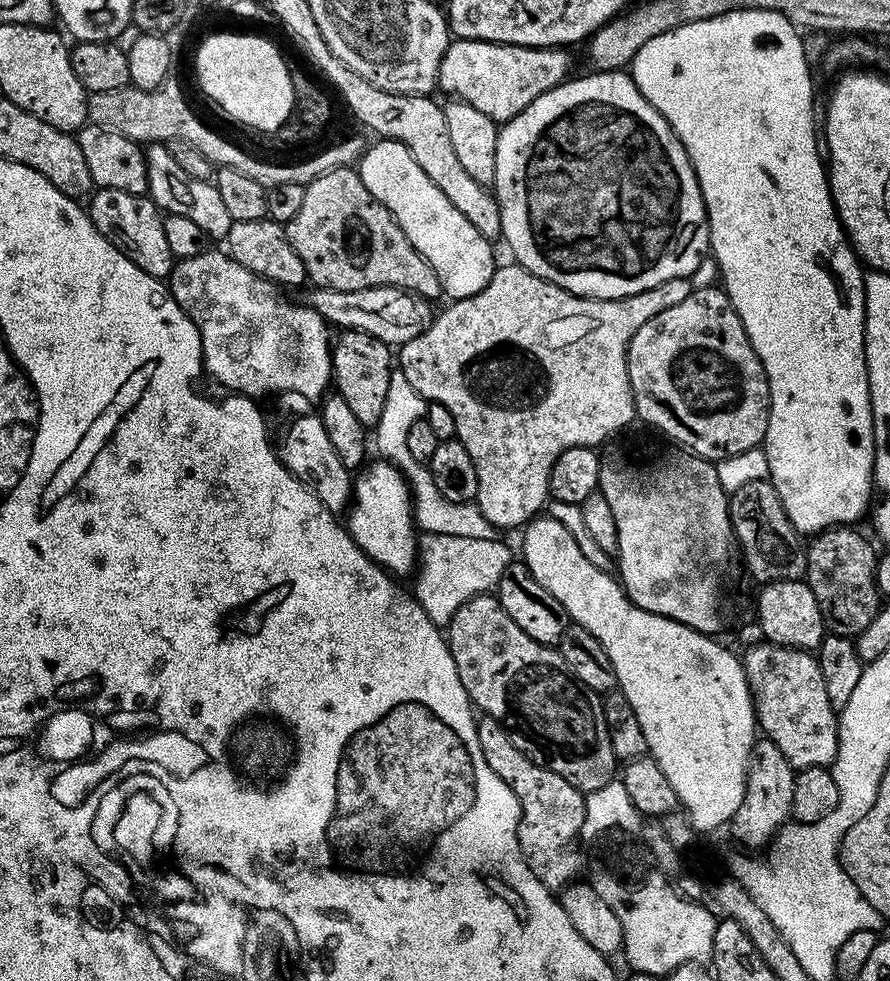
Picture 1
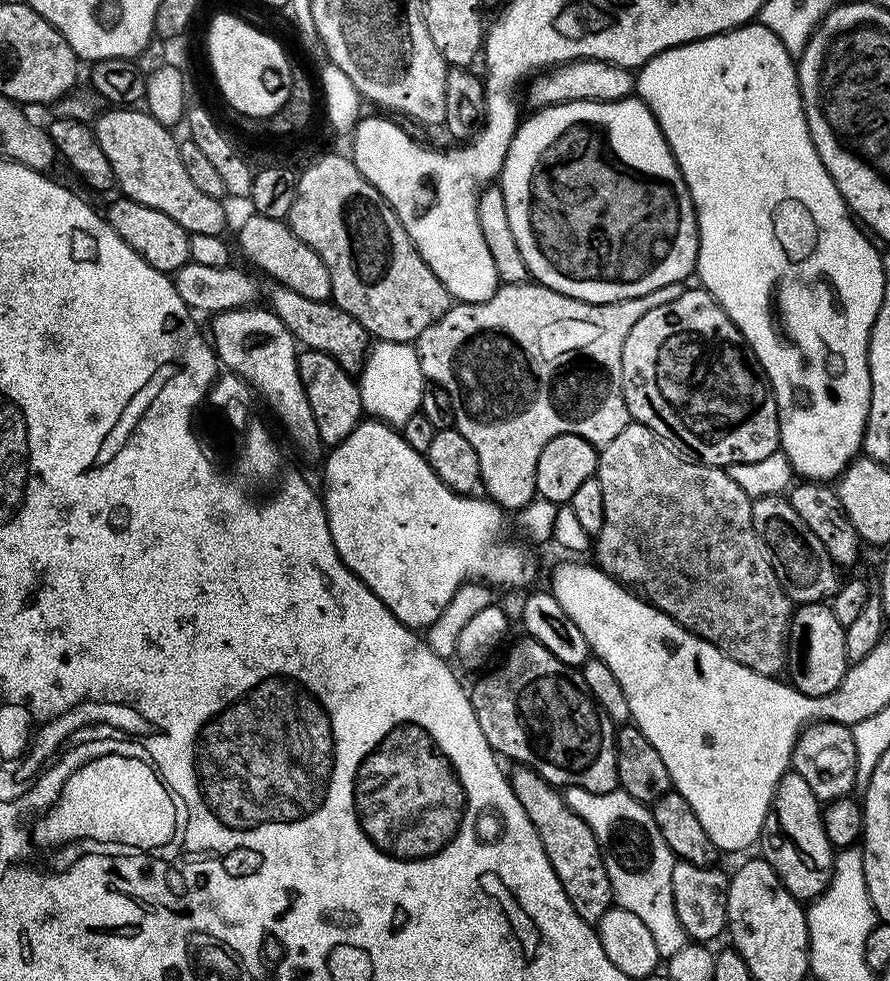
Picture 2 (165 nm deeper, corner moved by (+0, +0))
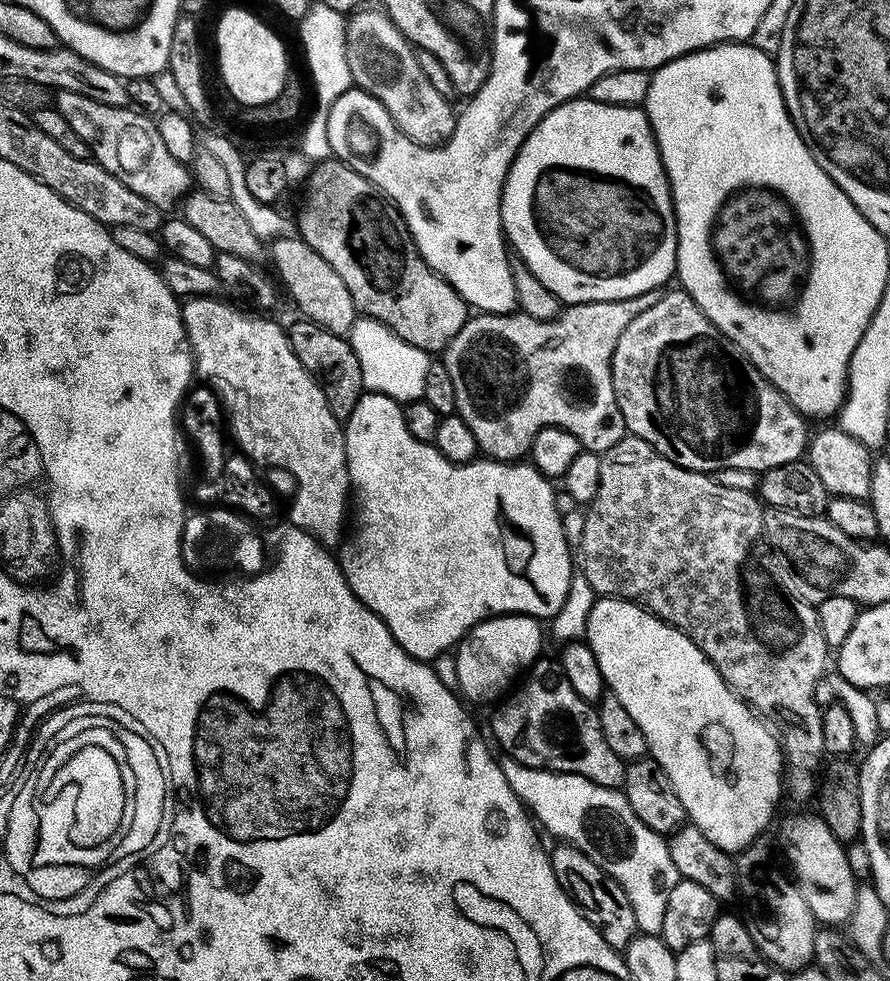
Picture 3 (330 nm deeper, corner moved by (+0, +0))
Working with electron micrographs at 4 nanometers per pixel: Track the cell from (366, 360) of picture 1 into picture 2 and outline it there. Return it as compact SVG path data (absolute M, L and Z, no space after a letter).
M273 283L271 287L266 292L267 307L272 309L275 316L282 318L282 322L305 349L313 348L322 350L322 354L330 354L330 358L334 358L334 362L338 362L338 366L347 372L356 374L363 369L364 361L368 358L370 337L362 322L350 318L346 310L329 301L302 298L302 294L294 294L294 290L278 283Z

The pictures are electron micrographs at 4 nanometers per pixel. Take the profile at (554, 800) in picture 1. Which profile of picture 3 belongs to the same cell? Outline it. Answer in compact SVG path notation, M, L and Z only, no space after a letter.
M560 842L555 846L557 848L553 847L550 852L554 878L558 878L562 890L575 902L582 918L602 934L604 941L612 948L624 950L638 935L634 906L630 906L630 898L626 898L626 890L574 845Z

